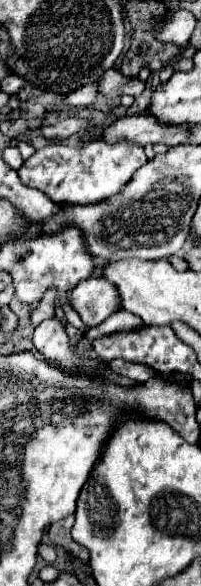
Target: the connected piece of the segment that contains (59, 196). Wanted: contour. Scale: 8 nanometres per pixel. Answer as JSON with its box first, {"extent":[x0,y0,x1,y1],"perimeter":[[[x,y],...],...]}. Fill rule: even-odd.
{"extent":[18,139,146,205],"perimeter":[[[66,139],[38,149],[28,161],[24,161],[24,165],[18,169],[18,175],[24,185],[42,191],[50,201],[58,205],[90,205],[118,193],[118,189],[122,189],[122,185],[126,185],[134,171],[144,163],[146,155],[144,149],[138,149],[138,145],[106,145],[106,141],[98,139],[94,143],[78,147],[74,145],[74,139]]]}

